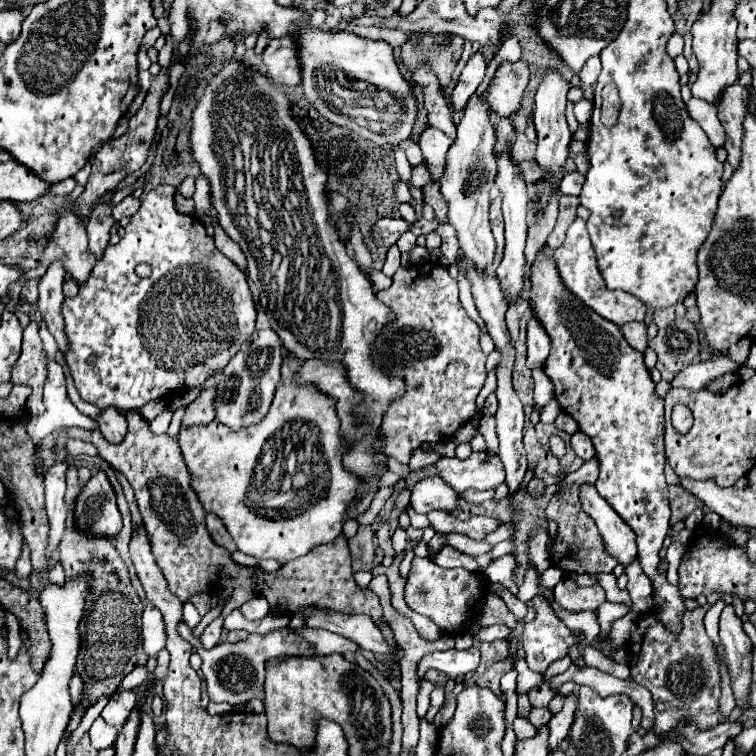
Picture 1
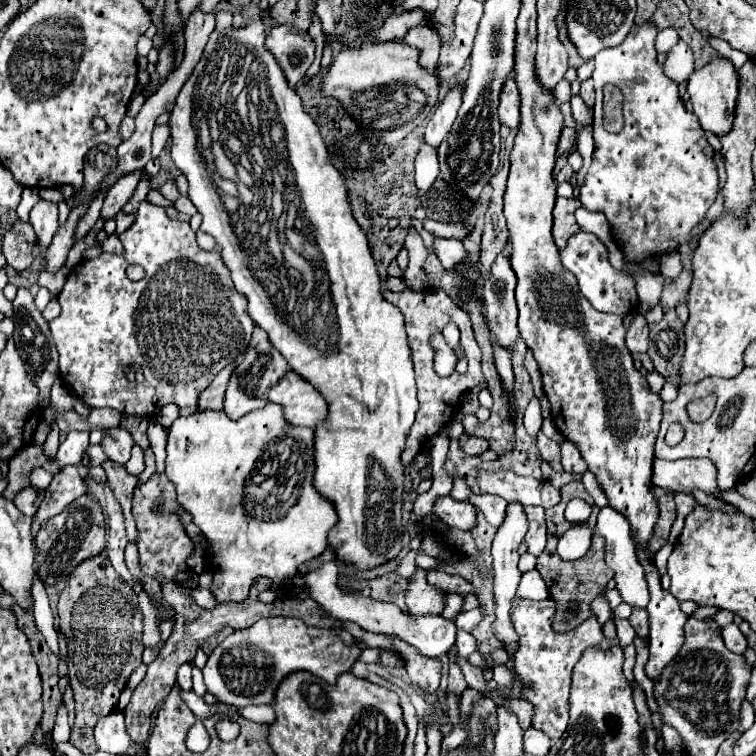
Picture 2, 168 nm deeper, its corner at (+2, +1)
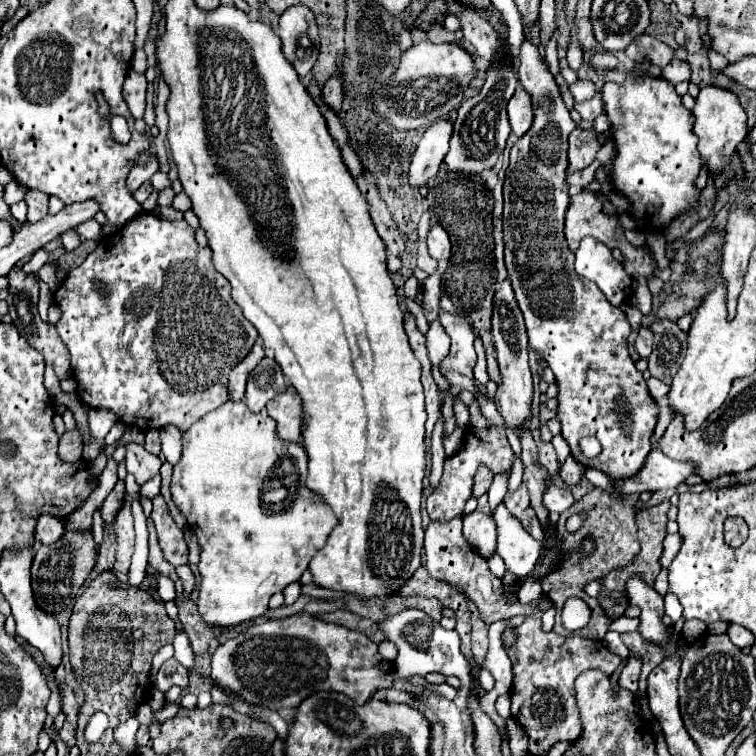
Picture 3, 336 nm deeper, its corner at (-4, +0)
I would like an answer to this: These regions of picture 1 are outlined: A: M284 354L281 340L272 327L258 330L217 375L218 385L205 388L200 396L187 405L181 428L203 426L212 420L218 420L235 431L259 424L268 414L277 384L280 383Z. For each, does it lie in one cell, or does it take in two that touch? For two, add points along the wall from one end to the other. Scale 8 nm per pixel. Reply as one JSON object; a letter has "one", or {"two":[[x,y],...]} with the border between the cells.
{"A":{"two":[[215,387],[215,396],[212,402],[215,419]]}}

